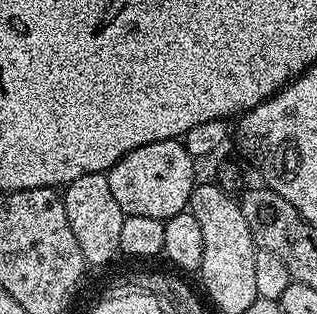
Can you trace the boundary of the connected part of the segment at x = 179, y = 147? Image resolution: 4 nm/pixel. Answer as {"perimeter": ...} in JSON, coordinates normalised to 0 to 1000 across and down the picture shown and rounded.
{"perimeter":[[[571,443],[467,452],[379,503],[334,551],[341,592],[379,669],[404,688],[454,682],[454,694],[492,694],[514,707],[555,682],[590,672],[599,621],[618,583],[615,500],[593,490]]]}

